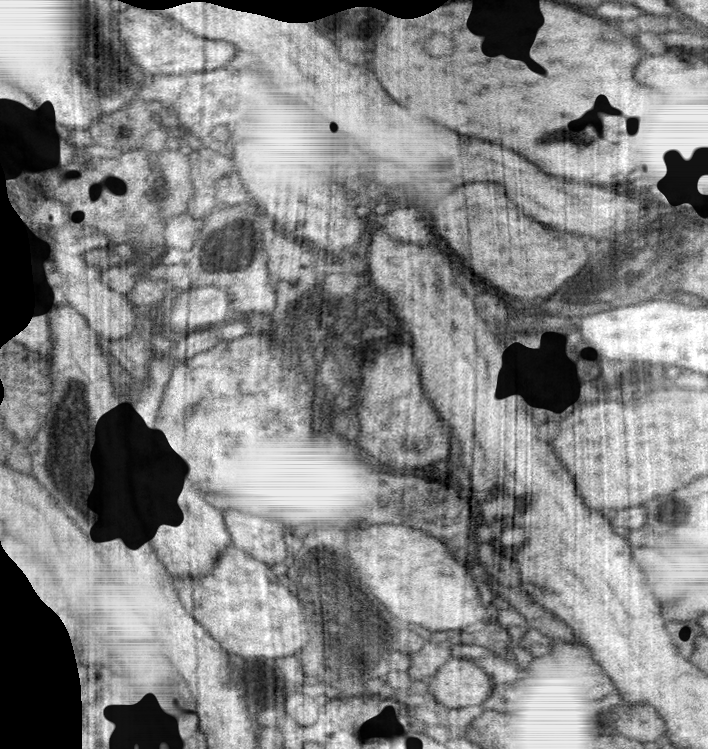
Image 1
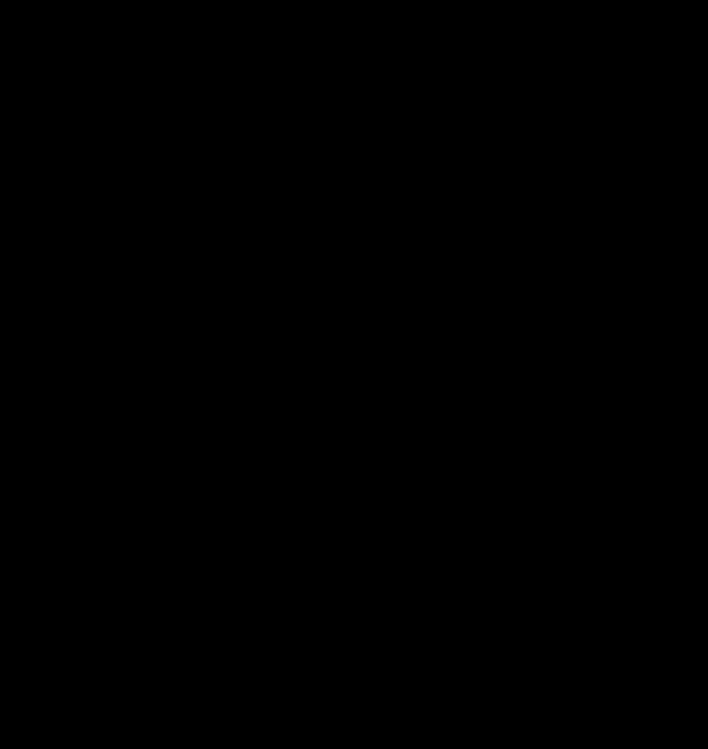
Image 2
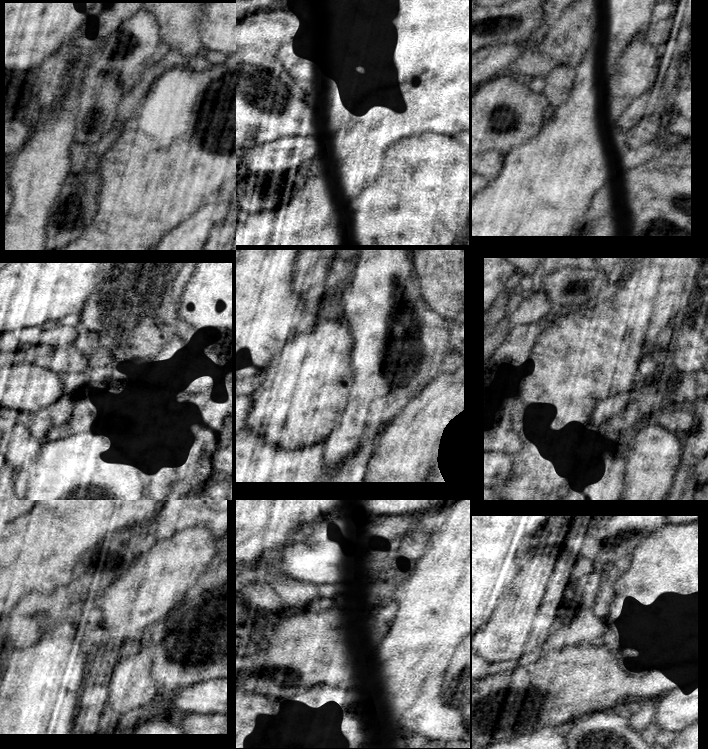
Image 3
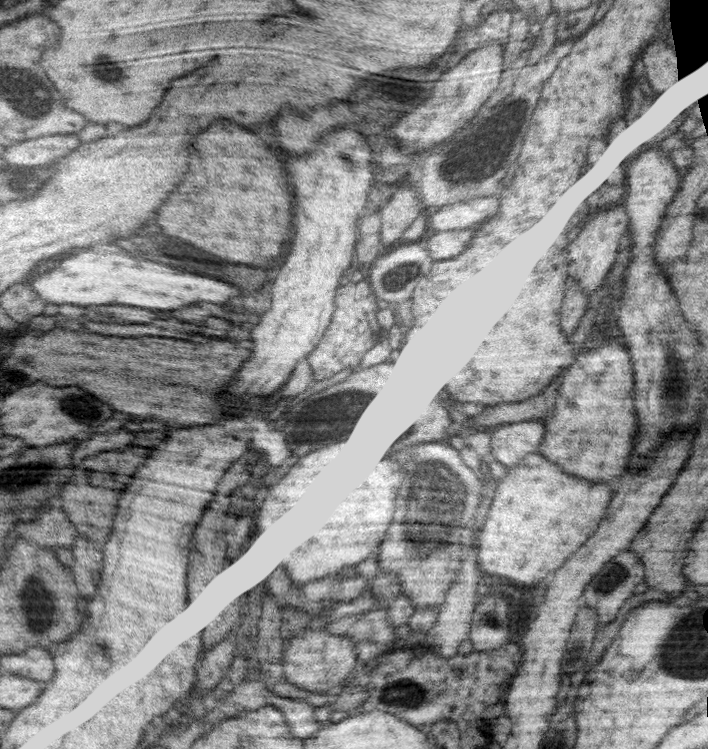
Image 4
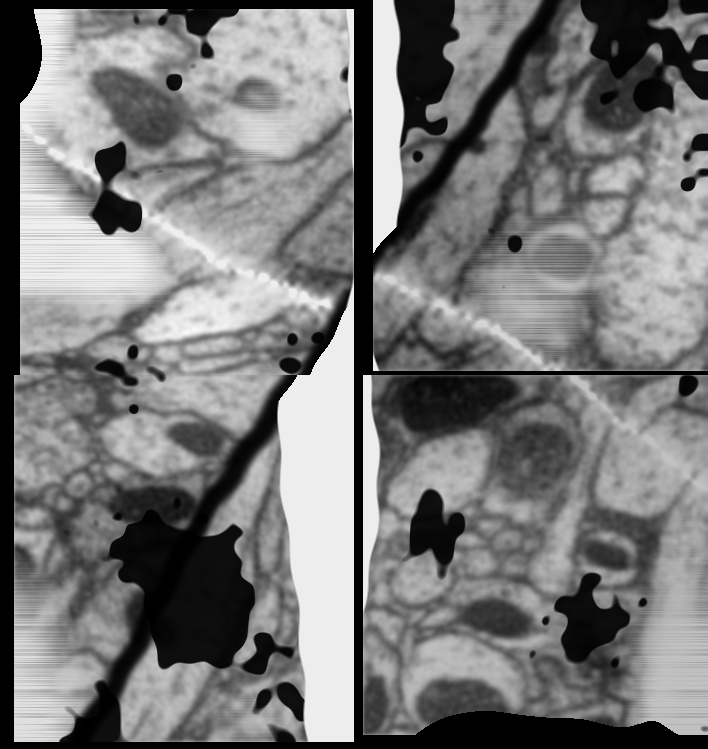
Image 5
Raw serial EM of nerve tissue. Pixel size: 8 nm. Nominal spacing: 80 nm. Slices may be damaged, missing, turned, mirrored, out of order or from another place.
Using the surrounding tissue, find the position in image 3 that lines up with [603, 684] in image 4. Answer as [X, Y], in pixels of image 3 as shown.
[123, 160]

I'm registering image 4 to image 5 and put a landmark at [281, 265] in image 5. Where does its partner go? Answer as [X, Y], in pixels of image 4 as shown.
[166, 236]

